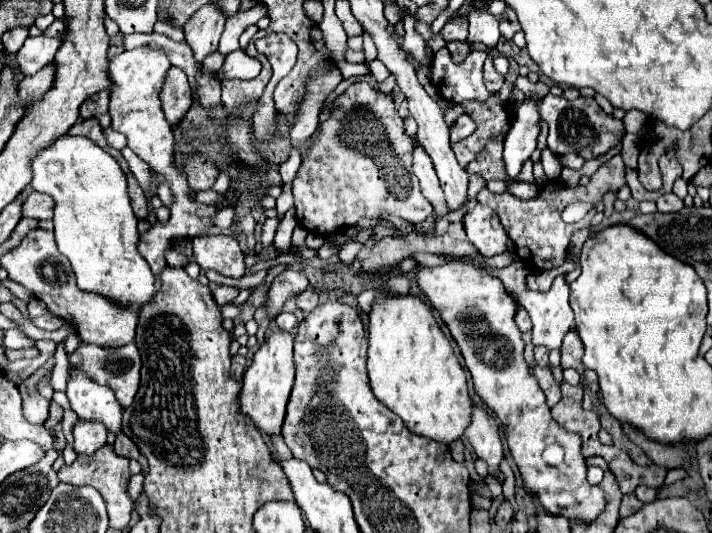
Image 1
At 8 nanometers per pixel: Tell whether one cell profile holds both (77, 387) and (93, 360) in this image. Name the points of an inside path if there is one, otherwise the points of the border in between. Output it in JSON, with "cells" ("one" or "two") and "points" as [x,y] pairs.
{"cells":"two","points":[[69,367],[81,368],[85,375],[90,376],[98,384],[112,388],[123,409]]}

